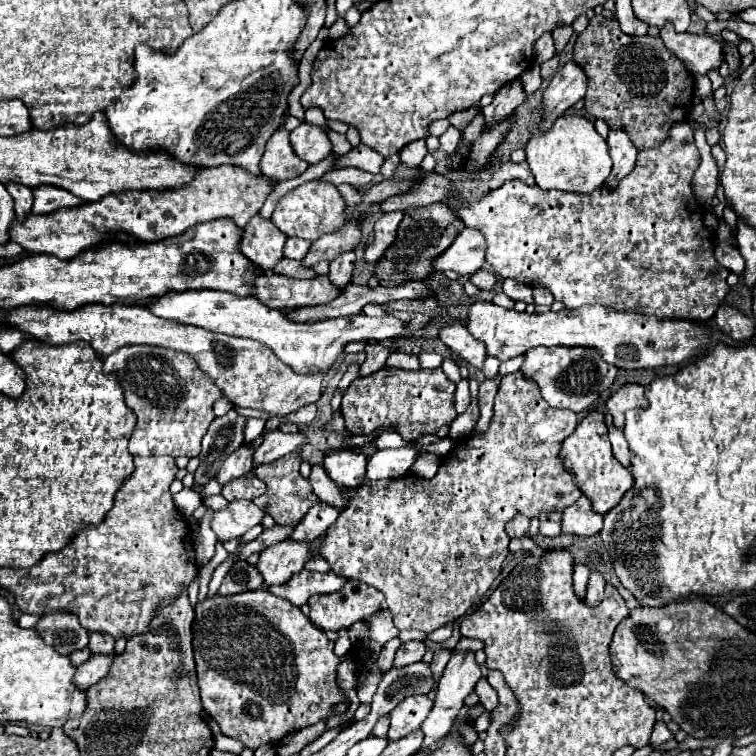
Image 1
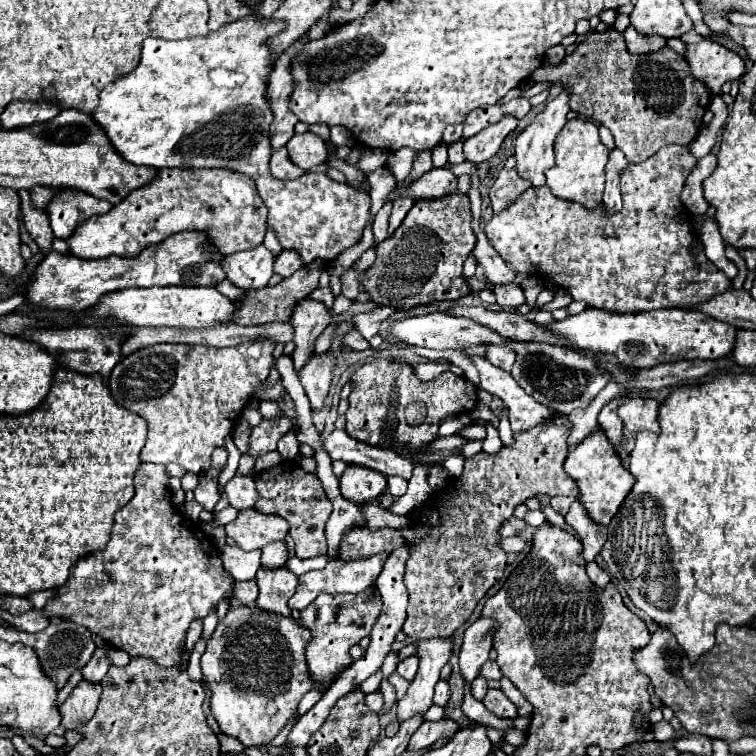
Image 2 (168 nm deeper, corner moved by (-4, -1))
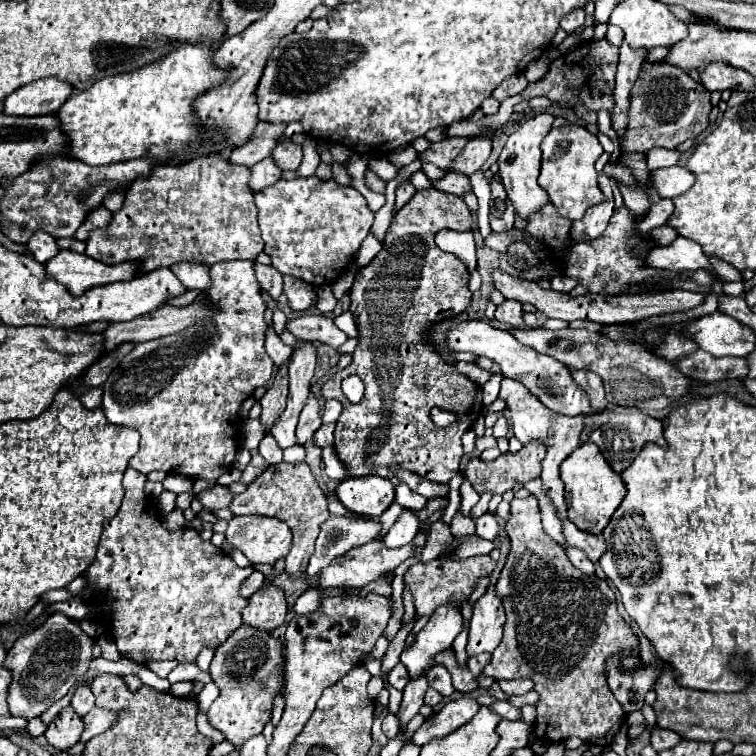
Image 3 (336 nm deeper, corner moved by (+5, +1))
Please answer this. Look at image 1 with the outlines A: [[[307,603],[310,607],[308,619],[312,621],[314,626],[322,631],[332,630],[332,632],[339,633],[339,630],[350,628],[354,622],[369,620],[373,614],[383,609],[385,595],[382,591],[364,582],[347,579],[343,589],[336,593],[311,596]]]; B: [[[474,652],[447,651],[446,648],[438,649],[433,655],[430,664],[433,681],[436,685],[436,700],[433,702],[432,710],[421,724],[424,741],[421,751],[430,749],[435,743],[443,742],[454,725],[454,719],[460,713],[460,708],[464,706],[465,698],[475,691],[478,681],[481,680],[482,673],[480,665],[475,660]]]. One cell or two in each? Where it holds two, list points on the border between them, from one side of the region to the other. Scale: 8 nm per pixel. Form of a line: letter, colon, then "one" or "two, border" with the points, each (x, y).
A: one
B: two, border (451, 652), (444, 669), (436, 685)

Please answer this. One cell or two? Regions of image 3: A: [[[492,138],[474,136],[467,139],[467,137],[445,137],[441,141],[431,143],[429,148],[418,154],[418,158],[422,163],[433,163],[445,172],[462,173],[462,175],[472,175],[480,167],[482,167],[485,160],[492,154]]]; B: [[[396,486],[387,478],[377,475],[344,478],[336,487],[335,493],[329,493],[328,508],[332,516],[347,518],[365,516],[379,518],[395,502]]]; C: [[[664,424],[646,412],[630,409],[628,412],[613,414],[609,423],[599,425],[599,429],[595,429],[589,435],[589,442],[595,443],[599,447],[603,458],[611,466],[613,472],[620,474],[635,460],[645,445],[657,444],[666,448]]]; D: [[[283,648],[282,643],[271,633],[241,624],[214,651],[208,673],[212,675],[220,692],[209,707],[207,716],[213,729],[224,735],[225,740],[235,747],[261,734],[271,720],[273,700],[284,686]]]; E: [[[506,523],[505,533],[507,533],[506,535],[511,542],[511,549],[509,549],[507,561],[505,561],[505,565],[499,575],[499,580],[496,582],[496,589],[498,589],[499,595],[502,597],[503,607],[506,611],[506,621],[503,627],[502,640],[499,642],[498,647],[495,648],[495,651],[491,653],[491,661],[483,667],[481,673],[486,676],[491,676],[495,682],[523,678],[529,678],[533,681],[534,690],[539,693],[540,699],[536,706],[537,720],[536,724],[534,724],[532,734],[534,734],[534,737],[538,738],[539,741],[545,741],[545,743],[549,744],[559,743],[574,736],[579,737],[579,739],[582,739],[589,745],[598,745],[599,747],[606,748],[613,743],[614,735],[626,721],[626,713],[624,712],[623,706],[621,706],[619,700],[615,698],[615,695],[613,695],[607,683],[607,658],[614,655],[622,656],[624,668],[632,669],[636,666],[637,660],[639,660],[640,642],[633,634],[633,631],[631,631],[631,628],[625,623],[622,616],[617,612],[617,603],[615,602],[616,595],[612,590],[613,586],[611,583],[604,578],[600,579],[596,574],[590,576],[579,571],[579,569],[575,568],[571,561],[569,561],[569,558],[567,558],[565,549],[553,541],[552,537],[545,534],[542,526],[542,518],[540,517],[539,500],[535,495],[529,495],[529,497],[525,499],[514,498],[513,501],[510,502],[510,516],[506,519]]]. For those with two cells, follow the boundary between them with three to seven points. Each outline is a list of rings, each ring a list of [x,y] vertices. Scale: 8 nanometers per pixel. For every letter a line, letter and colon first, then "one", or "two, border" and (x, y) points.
A: two, border (469, 139), (448, 165), (448, 171)
B: two, border (335, 493), (335, 497), (347, 509), (358, 515)
C: one
D: one
E: one

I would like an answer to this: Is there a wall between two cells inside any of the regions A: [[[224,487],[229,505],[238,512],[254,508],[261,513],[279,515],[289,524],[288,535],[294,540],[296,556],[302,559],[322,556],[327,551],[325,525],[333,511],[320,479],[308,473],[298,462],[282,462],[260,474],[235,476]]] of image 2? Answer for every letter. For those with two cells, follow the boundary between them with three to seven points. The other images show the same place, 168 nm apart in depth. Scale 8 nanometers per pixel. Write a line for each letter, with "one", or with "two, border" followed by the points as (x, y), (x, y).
A: two, border (254, 475), (254, 486), (258, 495), (253, 505), (254, 507)

